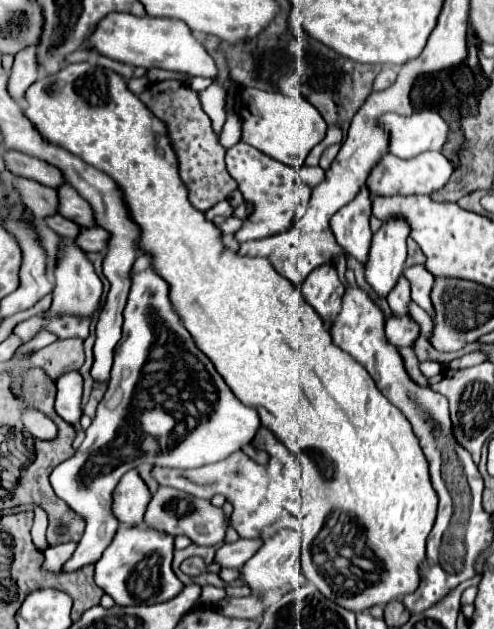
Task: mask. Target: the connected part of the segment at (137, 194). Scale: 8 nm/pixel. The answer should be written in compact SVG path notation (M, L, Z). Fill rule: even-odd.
M92 62L68 64L58 74L40 78L26 90L24 116L34 124L34 128L40 132L40 136L46 142L56 144L56 146L68 150L70 154L82 158L86 164L102 170L104 174L108 174L118 184L118 188L122 190L122 198L126 202L126 210L128 210L132 222L138 222L138 228L140 228L138 248L140 248L140 252L150 254L150 258L154 262L152 264L154 272L160 274L160 278L166 280L166 284L170 288L172 306L174 306L176 314L180 316L180 320L184 322L186 330L192 334L196 346L212 360L218 374L224 378L224 382L234 392L234 396L238 400L242 400L246 406L254 408L260 416L262 426L272 430L278 436L278 440L282 440L282 444L294 454L296 462L302 468L302 518L300 518L300 522L302 522L302 572L304 572L304 576L326 598L330 598L332 602L338 602L338 606L348 608L352 612L366 610L374 604L386 606L386 602L402 600L406 594L414 592L418 588L418 582L420 582L418 564L426 558L426 538L428 538L428 534L434 526L438 498L434 494L434 488L430 486L428 466L426 466L426 458L420 450L418 438L414 436L412 426L404 418L404 414L398 408L394 408L386 400L386 396L380 394L380 390L376 388L370 374L350 354L346 354L344 350L340 350L332 342L332 336L330 336L326 324L322 322L318 312L310 304L306 304L300 288L296 288L288 278L282 278L272 268L268 258L252 258L252 256L242 258L238 252L232 252L230 248L226 248L222 244L220 228L214 222L206 220L204 212L196 210L188 200L188 190L186 190L186 186L184 186L184 182L178 174L178 158L174 154L174 148L172 148L166 126L140 102L140 98L136 94L132 94L128 90L126 80L120 74L116 74L114 70L96 66Z

